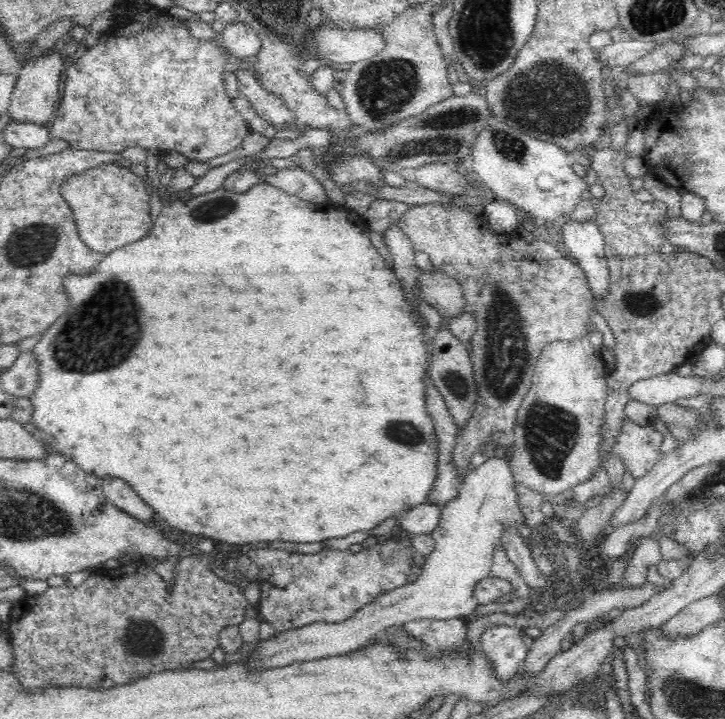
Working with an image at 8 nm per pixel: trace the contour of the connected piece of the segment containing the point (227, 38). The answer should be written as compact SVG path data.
M243 22L226 24L221 34L222 48L239 59L245 60L248 56L257 56L261 49L262 43L258 33Z

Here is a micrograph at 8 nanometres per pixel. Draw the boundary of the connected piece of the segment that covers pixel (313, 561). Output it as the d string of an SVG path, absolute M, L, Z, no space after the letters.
M399 533L383 539L373 547L362 548L358 553L323 548L314 554L300 554L270 547L250 549L247 552L247 556L260 568L256 578L261 590L258 608L265 622L271 624L276 632L286 632L314 622L334 623L349 619L362 606L374 602L374 598L378 598L382 592L404 586L412 574L415 555L410 534L403 536Z

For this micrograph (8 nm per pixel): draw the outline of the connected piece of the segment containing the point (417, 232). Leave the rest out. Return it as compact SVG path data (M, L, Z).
M426 204L413 206L413 208L410 208L397 223L400 225L400 229L410 238L415 249L429 256L436 271L450 275L460 283L464 299L466 299L465 312L470 312L475 317L475 330L470 343L474 380L476 381L476 385L478 385L478 400L472 418L470 418L468 424L458 432L453 452L455 467L459 472L464 473L465 476L466 472L470 470L472 455L478 452L480 444L488 442L488 438L490 438L492 432L512 430L512 428L514 428L518 408L520 408L523 398L527 395L528 390L530 390L538 357L542 354L543 348L546 348L546 344L550 344L556 340L576 340L576 338L582 338L582 336L588 337L590 335L588 333L588 326L594 326L592 320L590 320L590 315L594 308L592 291L590 291L590 285L588 285L588 281L586 281L586 275L584 275L582 267L580 267L577 261L575 263L574 261L570 261L570 257L564 256L561 248L554 242L534 240L532 243L527 244L521 239L520 234L518 234L516 230L512 232L494 232L493 229L489 227L485 214L472 216L468 212L462 210L462 208L445 208L445 206L440 206L440 204Z

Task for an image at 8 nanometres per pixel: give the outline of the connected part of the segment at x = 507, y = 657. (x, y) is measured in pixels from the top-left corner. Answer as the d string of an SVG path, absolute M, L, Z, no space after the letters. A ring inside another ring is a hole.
M507 625L486 628L481 634L479 643L492 662L498 679L505 684L520 672L524 658L531 649L522 637L522 632L517 627Z

